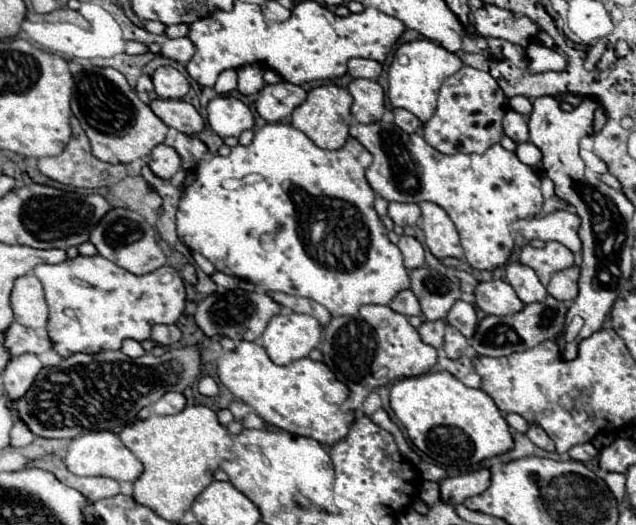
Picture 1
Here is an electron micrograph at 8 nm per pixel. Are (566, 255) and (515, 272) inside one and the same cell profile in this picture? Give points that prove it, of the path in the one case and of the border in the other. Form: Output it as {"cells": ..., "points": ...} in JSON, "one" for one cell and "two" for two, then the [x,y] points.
{"cells":"two","points":[[517,258],[520,263],[523,263],[524,265],[531,267],[536,272],[536,275],[538,276],[540,283],[546,286]]}

